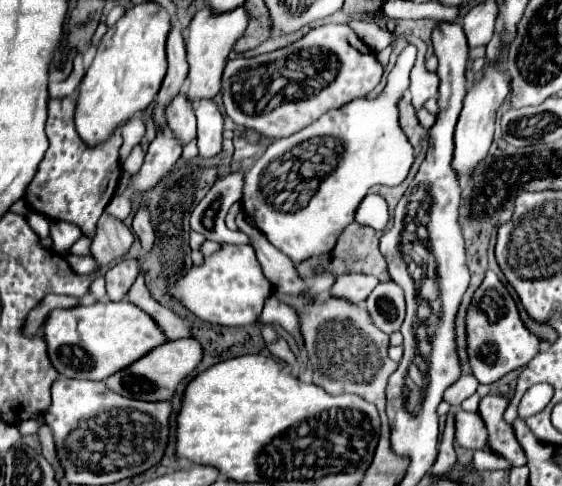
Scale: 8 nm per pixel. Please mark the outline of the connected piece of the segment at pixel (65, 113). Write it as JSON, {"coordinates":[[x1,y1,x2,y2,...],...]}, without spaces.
{"coordinates":[[76,97,50,99,48,101,48,123,46,135,50,147,40,163,40,169,26,189,26,203,32,211,46,215,52,221,68,221,82,229,82,235,94,237,96,221,100,219,104,207,114,197,120,181,118,149,122,145,122,135,116,131,108,141,98,147,86,147,74,129,74,107]]}

